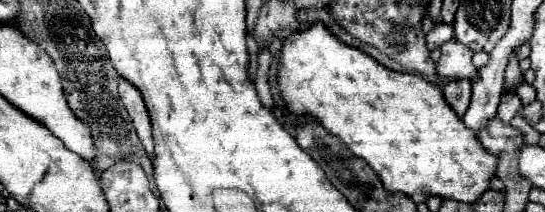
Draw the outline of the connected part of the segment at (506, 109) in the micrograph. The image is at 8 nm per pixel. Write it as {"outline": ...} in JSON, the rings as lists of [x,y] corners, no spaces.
{"outline":[[[515,93],[503,95],[501,103],[499,103],[499,117],[501,117],[501,121],[509,123],[517,115],[519,107],[523,107],[523,105],[521,105],[521,101],[519,101],[519,97]]]}

